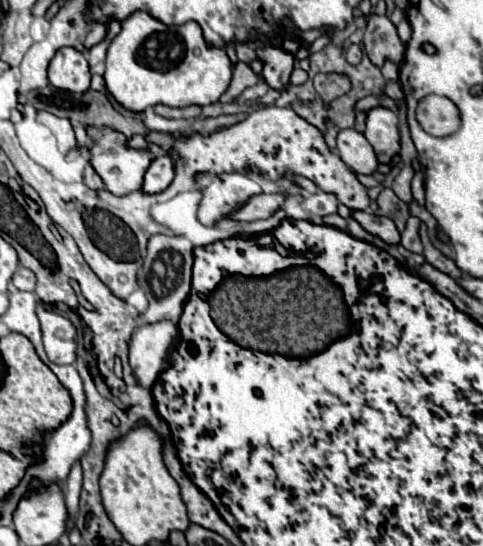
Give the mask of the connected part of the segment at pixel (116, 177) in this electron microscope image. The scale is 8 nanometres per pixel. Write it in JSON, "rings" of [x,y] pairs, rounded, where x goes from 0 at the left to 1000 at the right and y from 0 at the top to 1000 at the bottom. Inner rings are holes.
{"rings":[[[180,233],[180,247],[188,251],[188,302],[201,313],[201,321],[213,328],[222,350],[230,350],[234,357],[263,357],[275,350],[292,346],[296,335],[296,321],[308,306],[308,299],[321,291],[321,284],[308,273],[271,273],[263,269],[263,255],[255,244],[217,244],[205,255],[193,258],[193,233]]]}

